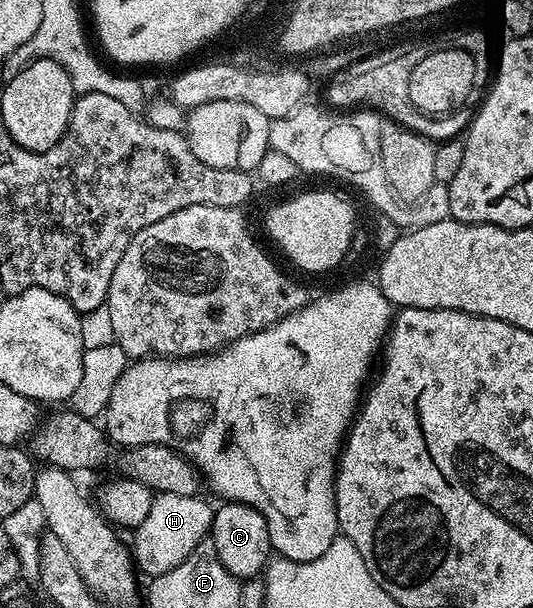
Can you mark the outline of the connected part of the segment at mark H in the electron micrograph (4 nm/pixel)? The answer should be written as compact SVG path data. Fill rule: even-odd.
M172 492L158 493L149 506L149 514L133 529L133 559L136 569L147 578L174 570L190 556L210 533L214 507L199 496L182 496Z

